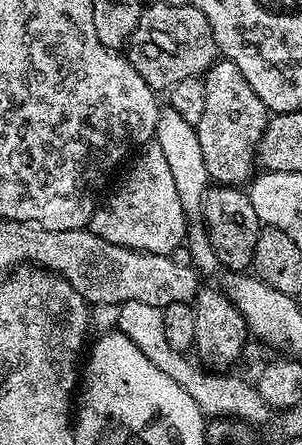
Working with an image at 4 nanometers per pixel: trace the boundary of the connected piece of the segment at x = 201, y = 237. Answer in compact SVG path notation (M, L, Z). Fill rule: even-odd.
M170 107L164 108L158 117L155 136L153 138L161 146L161 151L168 160L169 171L172 172L173 183L176 184L177 195L181 200L181 207L187 217L187 235L185 249L188 249L192 266L203 275L213 273L220 268L219 260L209 243L207 226L203 223L204 193L209 188L211 180L208 168L205 167L205 157L202 154L200 140L193 125L185 122Z

